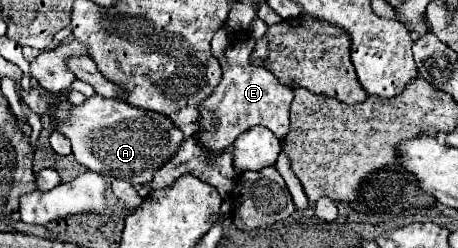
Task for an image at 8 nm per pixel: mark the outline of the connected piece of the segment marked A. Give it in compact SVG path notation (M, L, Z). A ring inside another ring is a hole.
M35 88L19 90L19 100L37 116L49 116L51 124L65 138L71 140L73 156L79 164L93 172L111 174L113 178L127 180L133 186L149 184L153 180L155 170L161 168L179 150L183 142L183 132L173 126L169 118L157 112L131 108L123 100L107 100L99 94L93 94L81 106L73 106L69 120L57 120L57 104L53 104L53 96L41 94Z

